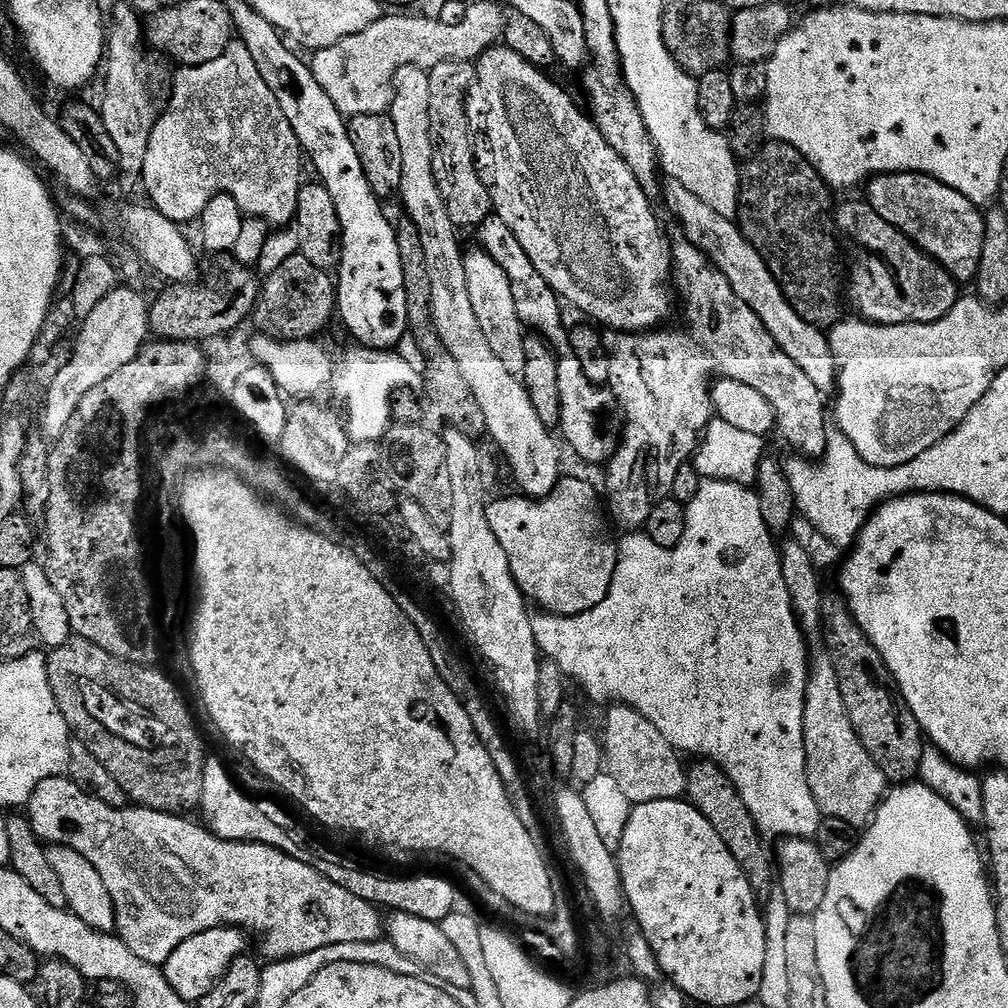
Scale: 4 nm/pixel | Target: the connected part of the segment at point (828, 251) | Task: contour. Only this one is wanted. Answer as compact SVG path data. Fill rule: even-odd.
M765 143L761 152L743 165L740 174L740 233L748 239L750 246L754 246L754 250L762 254L790 306L794 306L802 319L821 330L832 329L842 316L842 272L840 276L840 268L836 265L838 236L832 225L834 203L831 194L830 185L821 178L815 166L789 144Z

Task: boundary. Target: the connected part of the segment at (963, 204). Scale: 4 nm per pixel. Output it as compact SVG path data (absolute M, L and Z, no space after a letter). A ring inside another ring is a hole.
M885 172L867 181L866 202L890 226L910 238L926 255L946 269L957 282L975 281L982 258L984 212L966 194L958 194L946 182L921 172Z

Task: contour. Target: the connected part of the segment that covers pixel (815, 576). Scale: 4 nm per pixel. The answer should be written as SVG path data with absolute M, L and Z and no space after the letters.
M788 540L782 544L780 561L782 579L786 582L786 590L790 590L790 602L794 606L796 620L804 632L812 655L804 715L806 774L810 782L810 794L814 794L814 802L818 802L824 816L842 818L842 822L850 822L850 826L860 830L871 824L890 782L884 777L882 770L878 770L874 758L866 754L866 746L862 746L850 722L846 702L842 702L838 670L834 670L832 657L823 645L826 589L820 585L820 572L816 569L811 554L796 540Z

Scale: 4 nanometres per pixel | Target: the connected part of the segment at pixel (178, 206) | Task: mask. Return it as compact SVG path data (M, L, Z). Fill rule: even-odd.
M234 42L214 62L199 64L193 68L181 67L175 73L172 85L172 94L168 97L168 106L160 115L160 121L154 126L154 134L150 134L150 146L146 150L146 162L142 173L144 188L148 191L147 199L151 207L157 208L166 218L175 220L177 224L187 225L187 220L195 221L206 210L206 206L215 196L232 196L241 212L248 218L263 218L272 226L288 226L296 219L296 199L302 187L300 180L300 160L302 161L302 149L298 138L294 134L294 126L286 122L286 114L282 114L282 106L278 106L278 98L274 98L274 90L266 86L262 74L258 74L258 66L254 66L254 58L250 58L250 50L239 42Z

